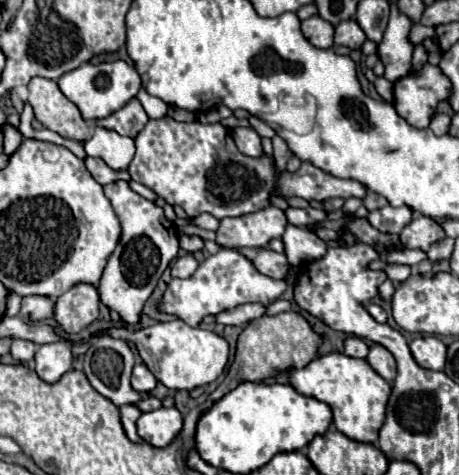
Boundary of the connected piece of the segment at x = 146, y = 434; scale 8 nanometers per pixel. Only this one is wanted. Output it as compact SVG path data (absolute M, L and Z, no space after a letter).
M160 407L148 413L142 413L136 421L138 435L154 445L154 447L166 447L182 429L182 415L176 407Z

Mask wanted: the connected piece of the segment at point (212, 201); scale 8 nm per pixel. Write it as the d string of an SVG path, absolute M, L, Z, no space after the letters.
M162 117L162 119L154 119L148 121L146 127L136 135L136 153L134 159L128 165L128 173L134 181L144 183L148 189L152 189L158 197L162 197L166 203L170 205L178 205L182 207L190 217L198 217L200 213L210 213L216 219L224 219L224 217L242 217L260 209L270 207L270 197L302 197L306 201L326 201L330 197L364 197L366 195L366 187L358 181L352 179L338 179L330 173L324 173L322 169L314 167L312 163L304 161L300 165L298 171L288 173L282 171L278 173L276 169L276 161L272 157L268 157L266 153L262 153L260 157L248 157L244 153L238 151L230 129L222 127L220 123L200 123L200 121L190 121L190 123L180 123L174 121L172 117Z

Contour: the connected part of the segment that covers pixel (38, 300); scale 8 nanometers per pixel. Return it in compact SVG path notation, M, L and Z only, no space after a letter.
M40 295L24 297L20 315L24 321L42 321L42 319L54 317L54 301Z

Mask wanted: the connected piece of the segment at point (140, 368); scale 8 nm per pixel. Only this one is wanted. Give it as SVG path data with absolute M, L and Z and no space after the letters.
M136 361L134 365L134 373L132 373L132 387L138 391L138 393L148 393L156 387L156 377L148 371L148 367L140 361Z

